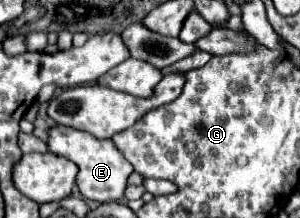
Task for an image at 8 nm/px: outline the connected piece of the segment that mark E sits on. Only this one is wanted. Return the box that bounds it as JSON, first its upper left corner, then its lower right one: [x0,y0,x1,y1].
[48,126,132,202]

